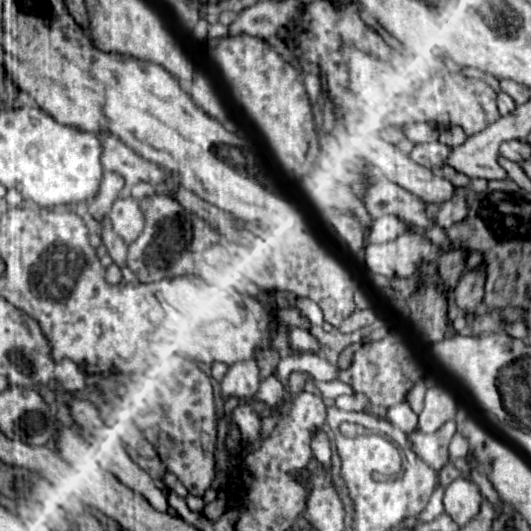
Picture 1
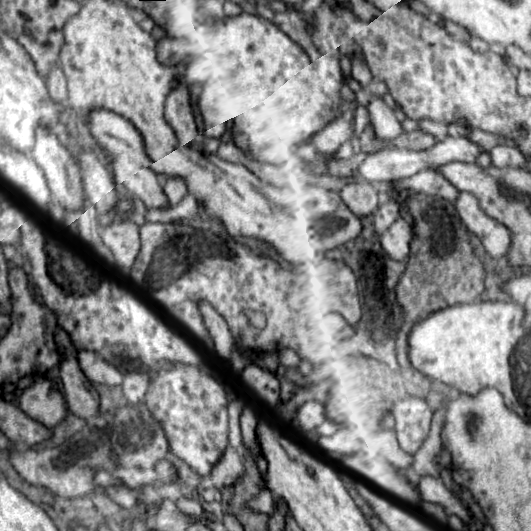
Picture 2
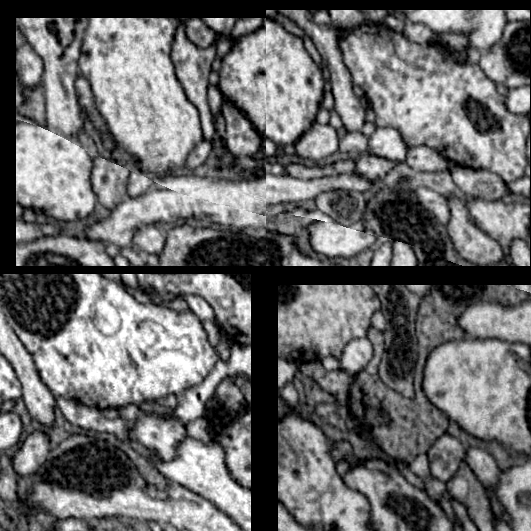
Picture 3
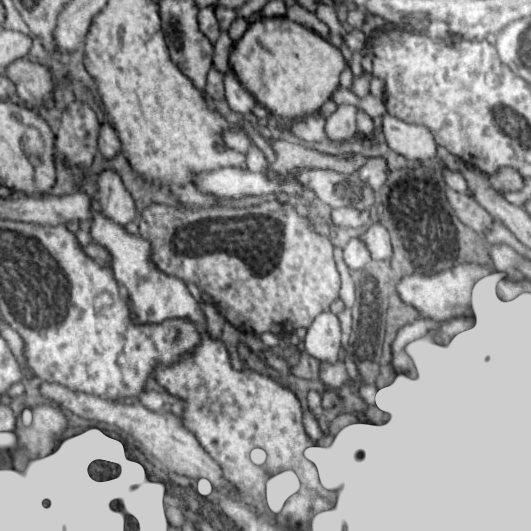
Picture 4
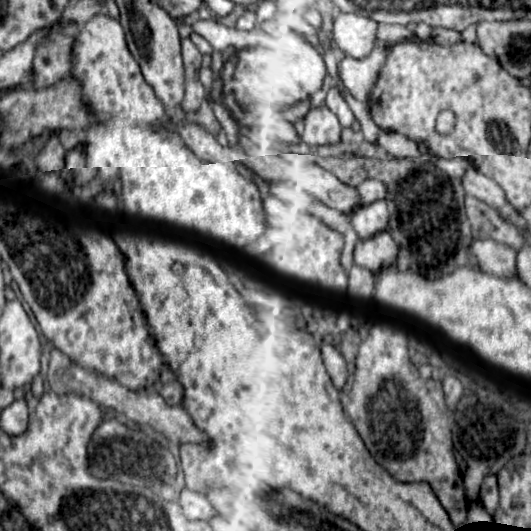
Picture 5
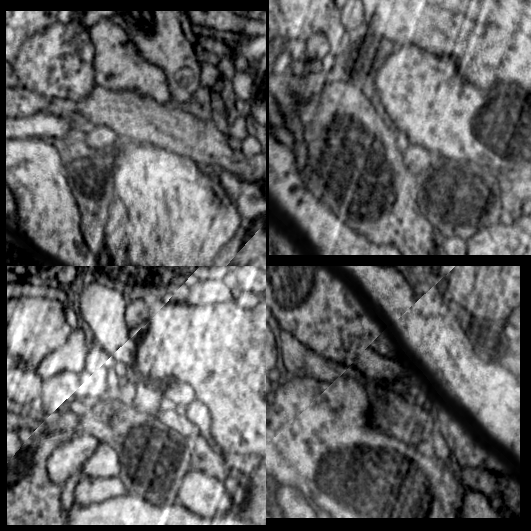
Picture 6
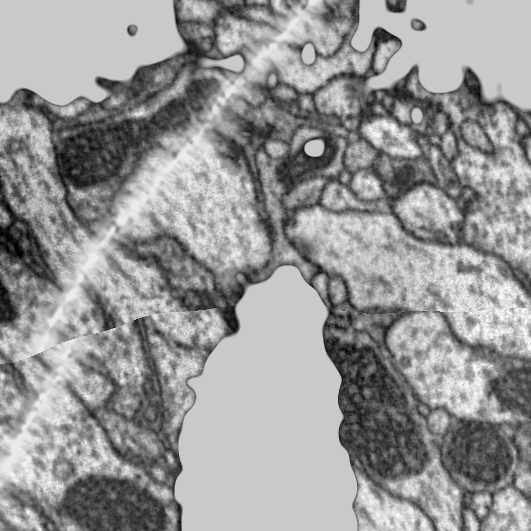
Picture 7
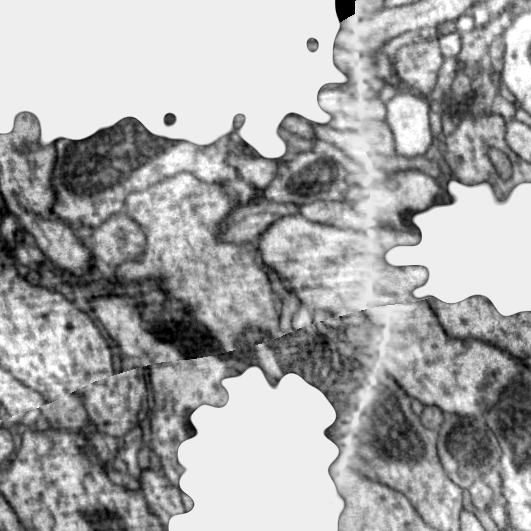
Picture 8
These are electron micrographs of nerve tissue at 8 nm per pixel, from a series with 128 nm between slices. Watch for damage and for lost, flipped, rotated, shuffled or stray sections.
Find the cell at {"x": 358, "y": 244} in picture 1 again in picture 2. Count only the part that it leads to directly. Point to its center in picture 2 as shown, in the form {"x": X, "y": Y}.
{"x": 361, "y": 198}

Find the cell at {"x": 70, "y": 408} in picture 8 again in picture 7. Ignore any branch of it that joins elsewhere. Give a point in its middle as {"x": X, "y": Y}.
{"x": 93, "y": 387}

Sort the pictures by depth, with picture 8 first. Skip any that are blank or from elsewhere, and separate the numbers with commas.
8, 7, 6, 5, 4, 3, 2, 1

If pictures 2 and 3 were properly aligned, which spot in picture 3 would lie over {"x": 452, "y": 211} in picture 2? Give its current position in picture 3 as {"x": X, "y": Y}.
{"x": 431, "y": 231}

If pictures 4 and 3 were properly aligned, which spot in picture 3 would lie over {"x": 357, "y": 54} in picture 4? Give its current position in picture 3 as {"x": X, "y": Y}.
{"x": 341, "y": 58}

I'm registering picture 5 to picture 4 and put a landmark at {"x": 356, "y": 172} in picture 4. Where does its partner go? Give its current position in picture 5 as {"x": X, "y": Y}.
{"x": 368, "y": 183}

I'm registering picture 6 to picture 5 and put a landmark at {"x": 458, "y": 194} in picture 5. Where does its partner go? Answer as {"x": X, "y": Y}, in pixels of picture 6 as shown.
{"x": 186, "y": 446}

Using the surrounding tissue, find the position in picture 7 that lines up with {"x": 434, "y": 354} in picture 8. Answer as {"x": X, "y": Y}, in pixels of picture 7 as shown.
{"x": 440, "y": 360}

